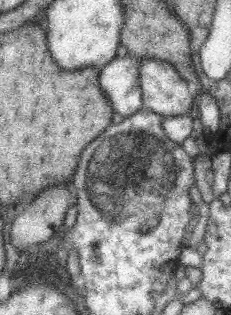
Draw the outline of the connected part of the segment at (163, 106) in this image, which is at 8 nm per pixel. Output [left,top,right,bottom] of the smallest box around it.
[137,57,193,117]

